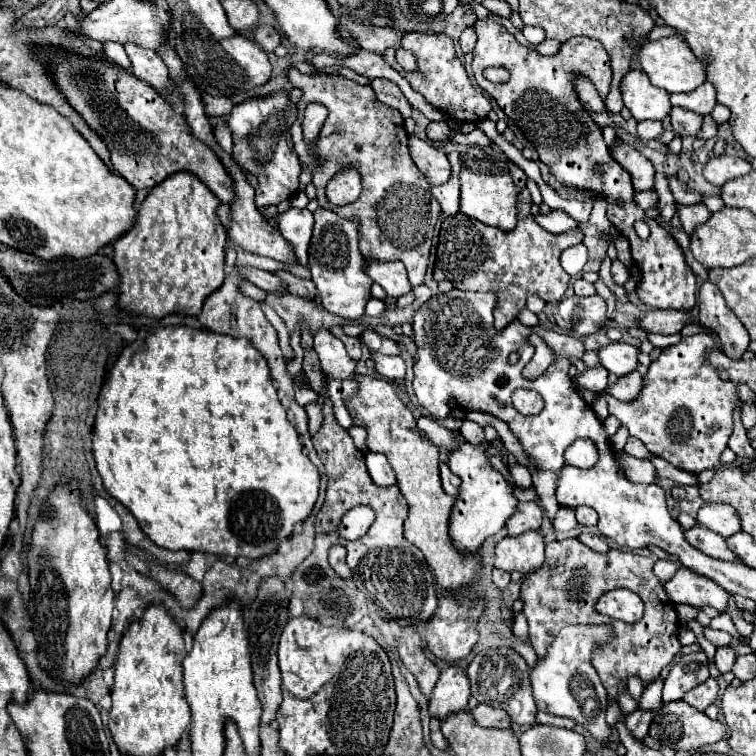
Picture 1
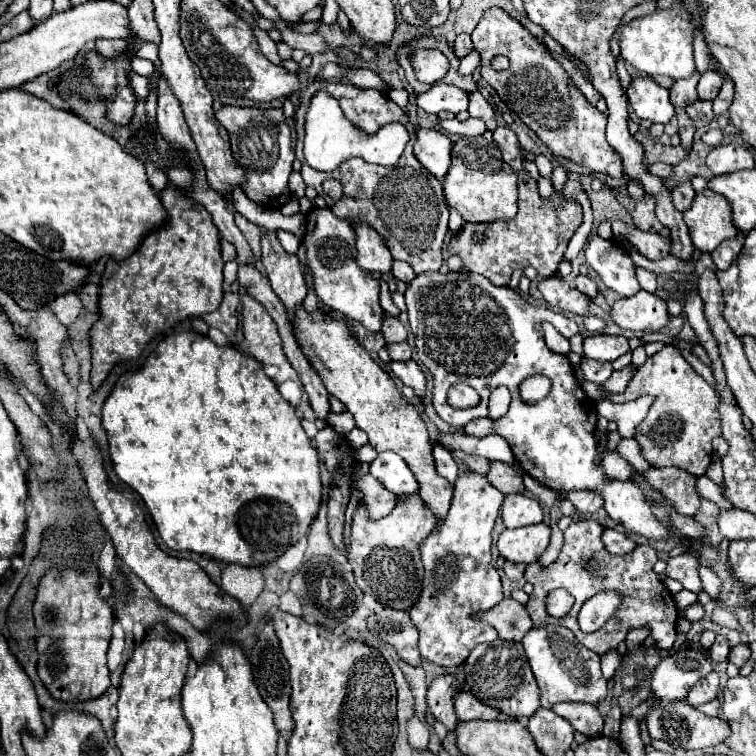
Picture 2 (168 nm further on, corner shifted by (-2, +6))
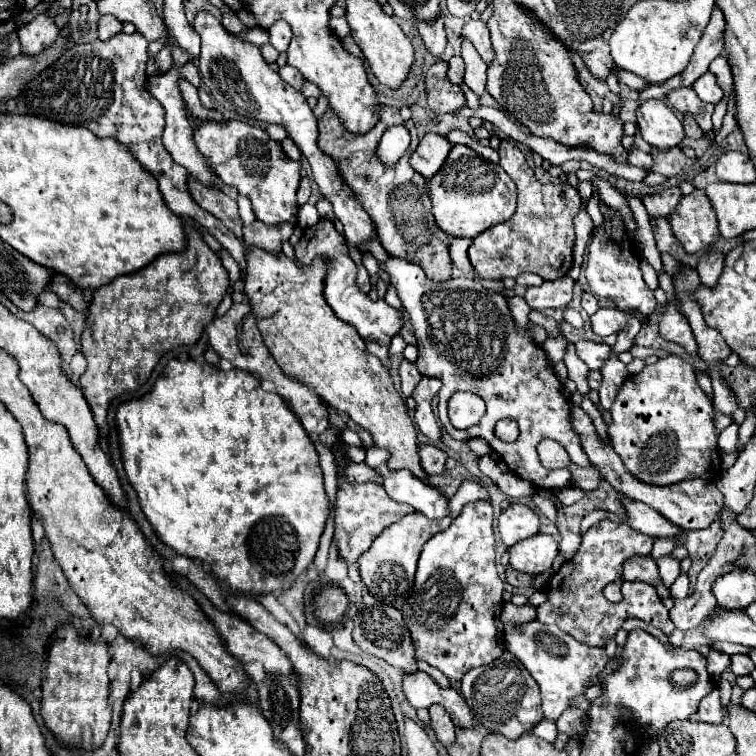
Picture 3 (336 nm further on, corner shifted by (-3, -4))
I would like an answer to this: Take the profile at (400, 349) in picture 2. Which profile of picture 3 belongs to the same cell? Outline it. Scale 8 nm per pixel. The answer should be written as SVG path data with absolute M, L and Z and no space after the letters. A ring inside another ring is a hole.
M401 360L401 364L399 364L399 376L401 376L401 392L403 392L405 396L411 396L413 388L415 388L417 382L421 380L419 370L415 368L413 362Z

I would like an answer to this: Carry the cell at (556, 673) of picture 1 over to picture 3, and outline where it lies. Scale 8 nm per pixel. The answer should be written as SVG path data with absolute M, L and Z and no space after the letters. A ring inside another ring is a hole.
M535 620L523 628L505 628L505 648L523 662L523 666L539 684L543 716L549 720L557 720L577 696L583 696L587 688L585 680L599 676L609 662L603 648L589 648L561 632L557 626L545 626Z

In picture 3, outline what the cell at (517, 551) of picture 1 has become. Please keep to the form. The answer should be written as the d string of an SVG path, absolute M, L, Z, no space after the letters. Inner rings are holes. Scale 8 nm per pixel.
M535 534L527 540L519 540L509 548L509 564L525 574L543 574L551 568L555 556L559 554L559 544L549 534Z

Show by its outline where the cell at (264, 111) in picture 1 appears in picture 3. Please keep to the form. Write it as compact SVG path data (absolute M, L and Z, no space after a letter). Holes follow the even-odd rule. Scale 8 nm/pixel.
M239 120L201 122L201 126L195 130L195 144L197 150L209 158L211 168L221 178L221 182L237 188L239 194L251 200L259 220L269 224L297 222L299 208L295 192L299 188L301 164L289 160L285 152L281 152L281 144L271 140L263 128L249 126Z

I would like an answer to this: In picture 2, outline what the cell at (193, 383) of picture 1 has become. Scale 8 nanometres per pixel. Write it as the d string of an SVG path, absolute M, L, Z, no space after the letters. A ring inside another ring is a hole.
M184 330L166 336L140 370L126 372L116 382L112 394L108 396L102 408L102 424L108 434L110 458L114 462L114 470L118 478L142 496L162 540L172 550L192 550L198 554L208 554L210 558L222 560L226 564L260 566L264 562L270 562L282 556L288 548L292 548L292 544L298 544L298 540L306 536L322 504L318 452L312 446L312 440L306 436L300 424L300 418L296 416L294 406L280 396L280 392L276 390L276 384L264 374L264 368L258 360L252 360L252 356L248 356L246 352L240 352L238 348L216 346L208 336L202 336L196 332L184 332Z

